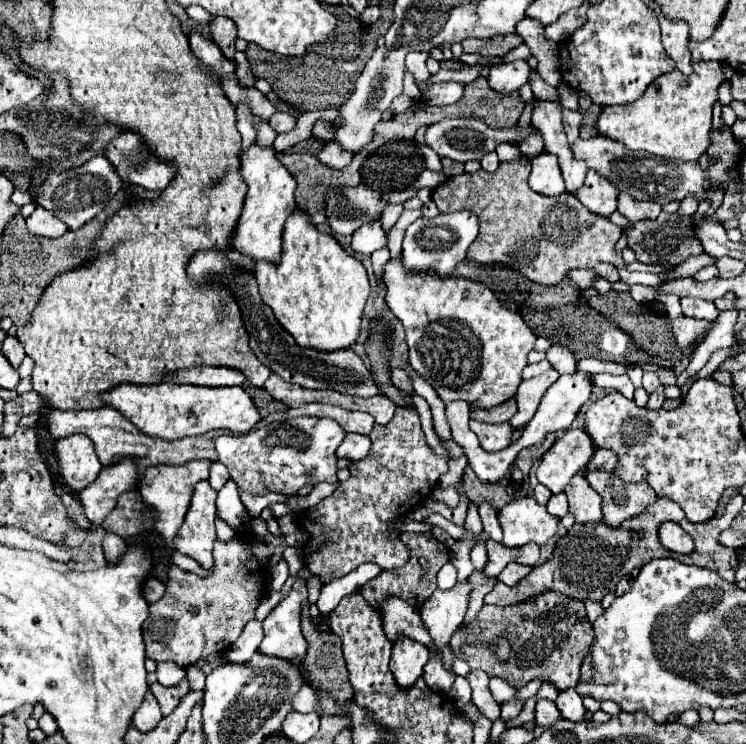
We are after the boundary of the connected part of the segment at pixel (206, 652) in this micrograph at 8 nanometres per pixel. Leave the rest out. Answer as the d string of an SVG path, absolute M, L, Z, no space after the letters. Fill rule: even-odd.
M232 538L230 542L216 542L214 570L206 578L172 564L168 568L166 592L156 604L150 604L150 614L142 624L146 656L154 662L172 660L180 668L186 668L200 658L222 654L254 618L254 610L264 594L266 568L250 554L246 540Z

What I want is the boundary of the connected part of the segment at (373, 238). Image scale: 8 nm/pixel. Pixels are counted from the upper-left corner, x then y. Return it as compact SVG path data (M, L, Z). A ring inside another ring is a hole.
M370 222L360 226L354 234L352 234L352 250L360 252L360 254L372 254L374 250L378 250L380 246L384 246L388 242L388 234L380 228L380 222Z

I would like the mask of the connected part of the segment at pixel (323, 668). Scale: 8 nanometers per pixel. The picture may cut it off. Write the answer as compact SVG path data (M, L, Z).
M302 602L300 618L302 618L302 634L308 640L308 656L306 668L312 674L314 682L334 694L334 698L352 698L352 686L348 680L346 662L342 658L340 638L334 632L320 632L314 628L312 618L308 614L310 602Z

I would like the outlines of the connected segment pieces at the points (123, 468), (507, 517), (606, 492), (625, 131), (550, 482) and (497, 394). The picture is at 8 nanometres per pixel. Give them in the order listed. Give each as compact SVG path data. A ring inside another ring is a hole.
M126 458L116 466L102 468L98 478L78 494L82 514L88 520L102 522L116 506L118 496L134 488L136 488L136 462L132 458Z
M534 496L508 502L498 510L498 520L504 532L500 544L508 548L520 548L528 542L542 546L546 540L556 538L558 530L558 518L548 514L546 506L540 506Z
M592 470L586 478L590 486L602 496L604 522L614 528L626 518L638 516L648 504L656 500L656 492L646 482L626 484L618 476L604 470Z
M700 62L694 64L694 74L684 76L680 70L672 70L668 74L658 76L646 94L638 102L626 106L606 106L598 118L600 134L622 142L628 150L642 150L654 156L664 156L670 160L698 160L710 146L710 130L712 130L712 108L718 100L718 88L728 78L722 72L722 64L718 62Z
M568 428L542 456L536 476L540 484L552 490L552 494L560 494L564 486L570 482L570 478L582 468L586 468L590 456L590 436L584 430Z
M400 256L390 258L384 264L382 282L386 286L386 304L406 330L412 370L422 376L444 402L466 400L492 408L510 400L516 394L522 382L522 370L528 364L526 356L536 342L534 332L528 328L528 324L518 312L504 308L494 296L494 292L490 292L480 282L456 276L440 278L438 274L434 274L434 270L410 272L402 266Z

